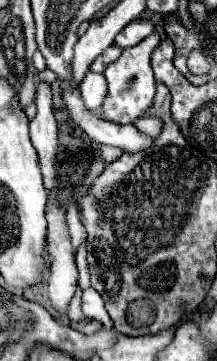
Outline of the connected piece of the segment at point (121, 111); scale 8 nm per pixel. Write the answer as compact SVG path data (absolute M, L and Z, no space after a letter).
M154 32L148 38L144 38L140 44L126 48L122 56L104 70L104 76L108 82L108 94L102 106L98 108L100 118L116 122L116 124L132 124L140 116L144 116L150 110L150 106L154 106L156 82L154 82L154 72L150 66L150 54L158 44L160 44L160 36Z

